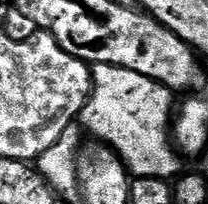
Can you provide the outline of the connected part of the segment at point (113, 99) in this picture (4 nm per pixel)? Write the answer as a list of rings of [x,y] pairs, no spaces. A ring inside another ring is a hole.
[[[95,62],[90,66],[90,98],[82,109],[80,126],[87,135],[95,134],[103,147],[117,154],[127,174],[134,178],[170,180],[180,170],[180,154],[172,141],[174,99],[175,95],[164,84],[140,76],[140,72]]]

